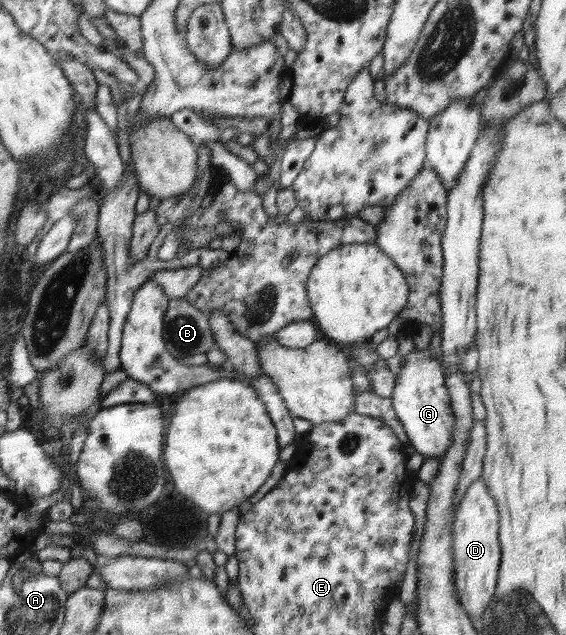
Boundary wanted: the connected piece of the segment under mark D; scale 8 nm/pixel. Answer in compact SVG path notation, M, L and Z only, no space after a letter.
M480 475L469 485L456 510L453 524L453 583L455 593L459 597L461 607L469 617L476 619L492 602L493 593L501 564L501 545L499 545L499 509L491 491L485 485L485 479Z

